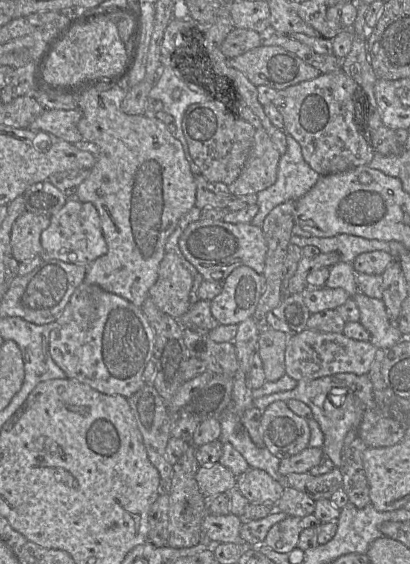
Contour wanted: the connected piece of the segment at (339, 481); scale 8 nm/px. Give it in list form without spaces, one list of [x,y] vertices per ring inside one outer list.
[[[334,466],[330,472],[318,476],[309,472],[291,473],[287,475],[287,484],[317,501],[330,499],[337,489],[343,487],[343,477],[341,469]]]

